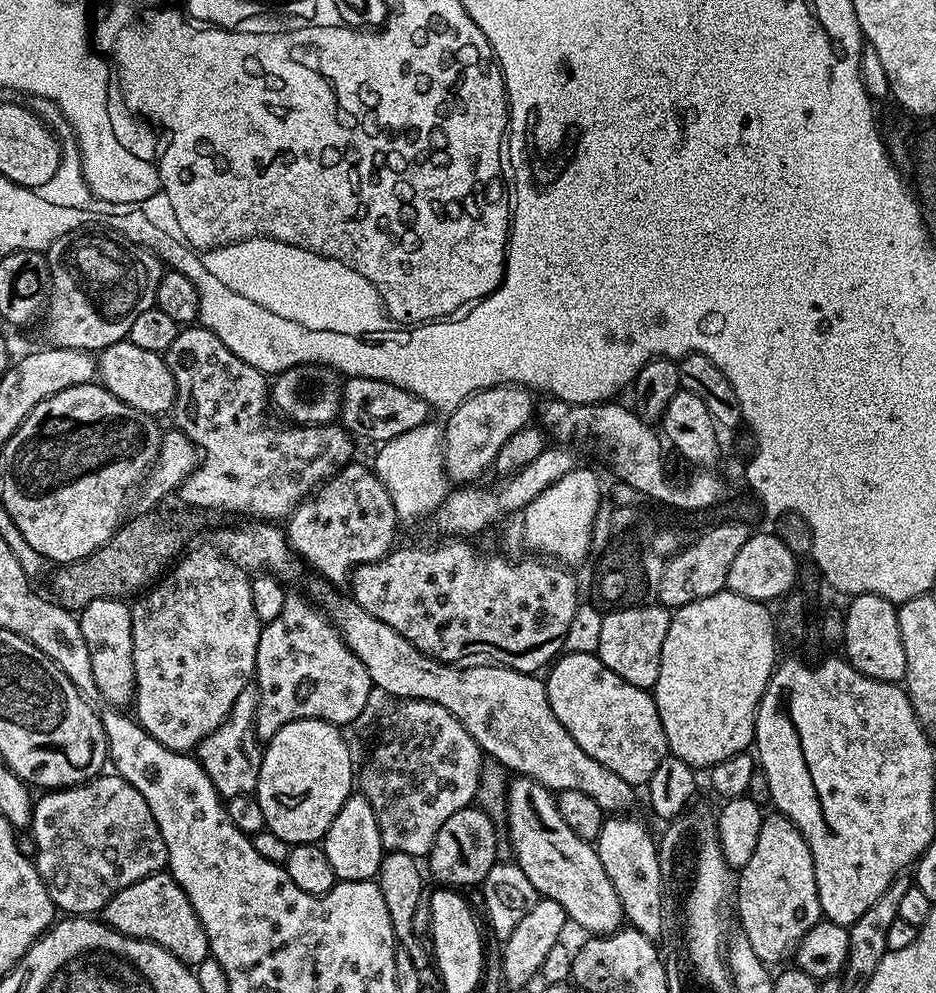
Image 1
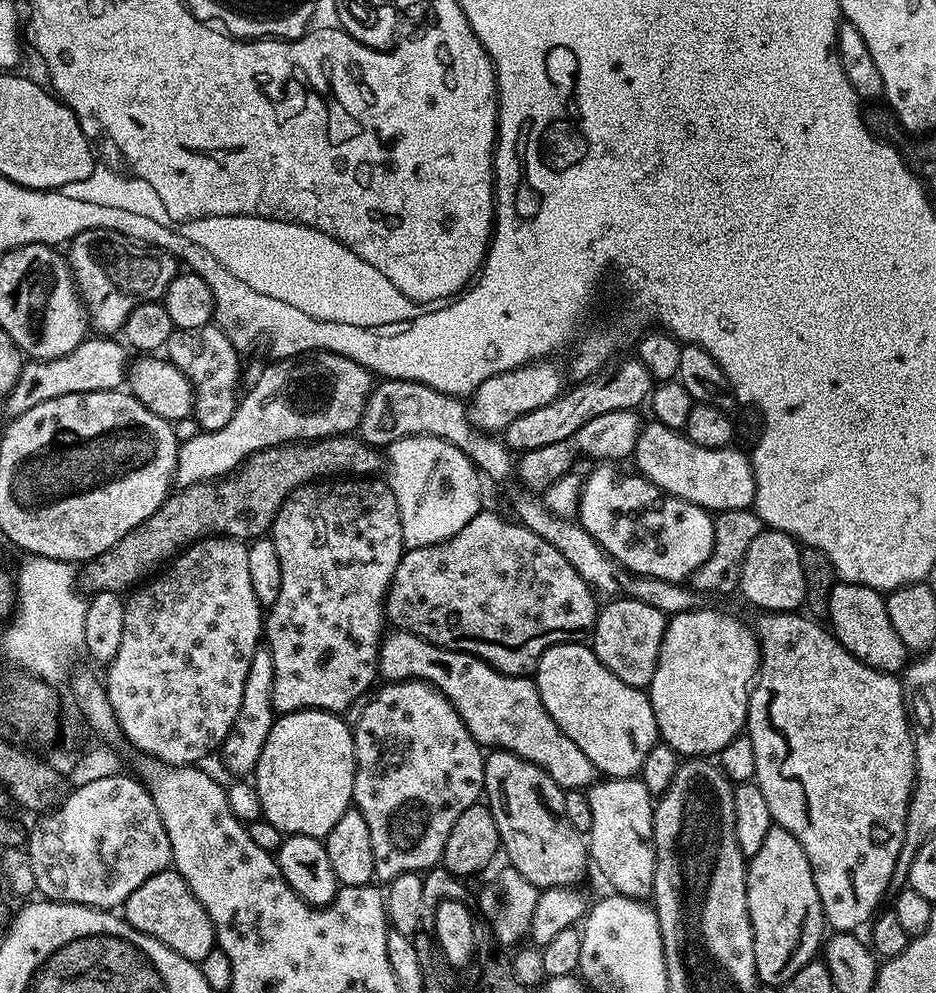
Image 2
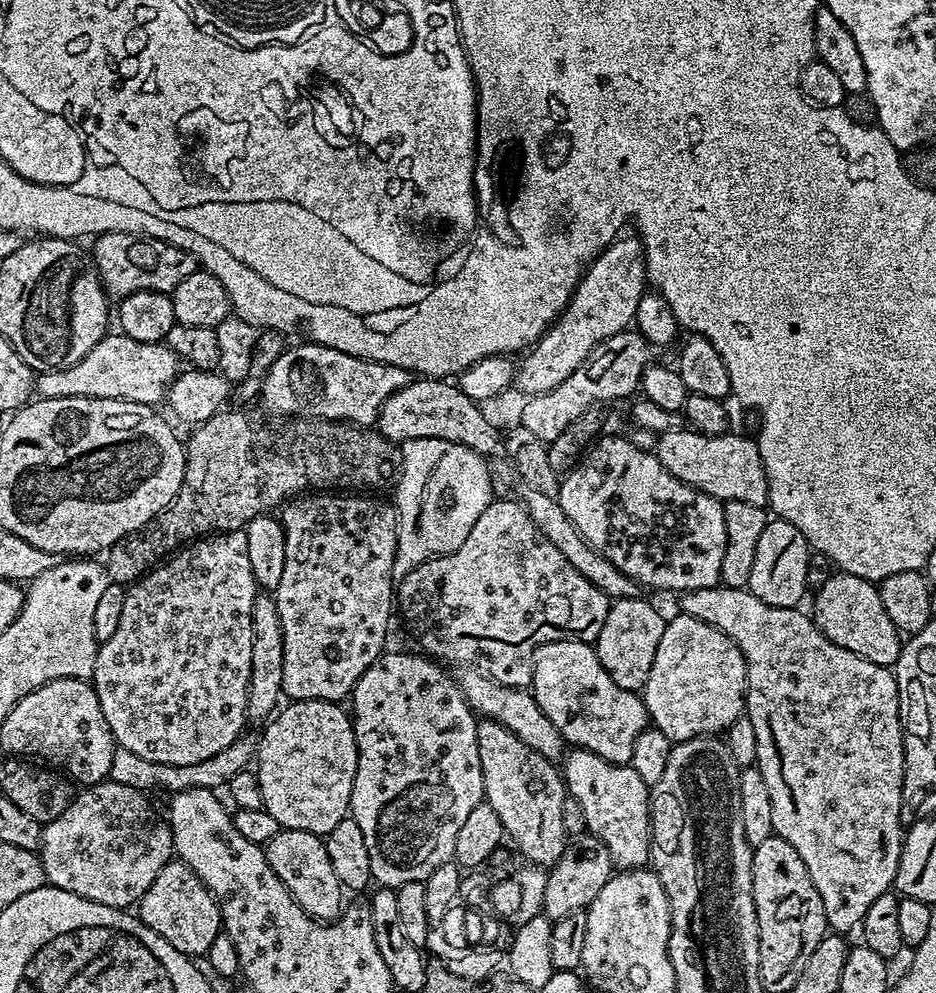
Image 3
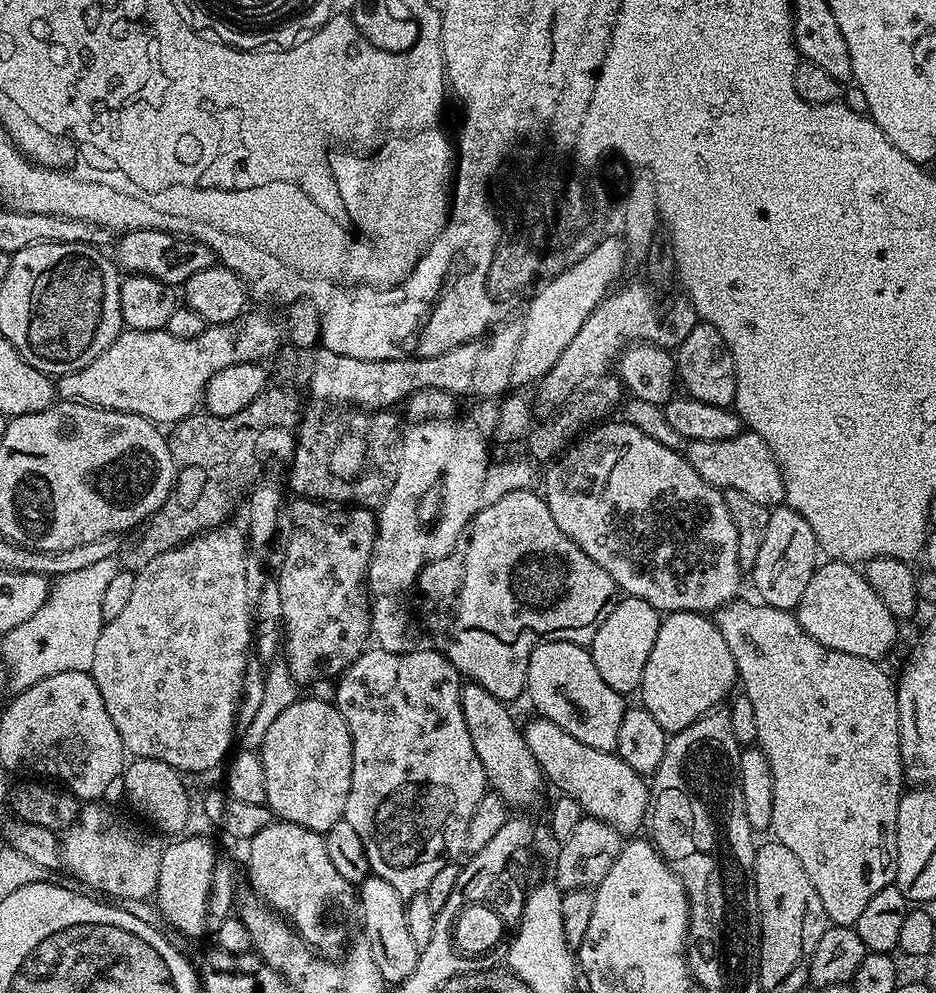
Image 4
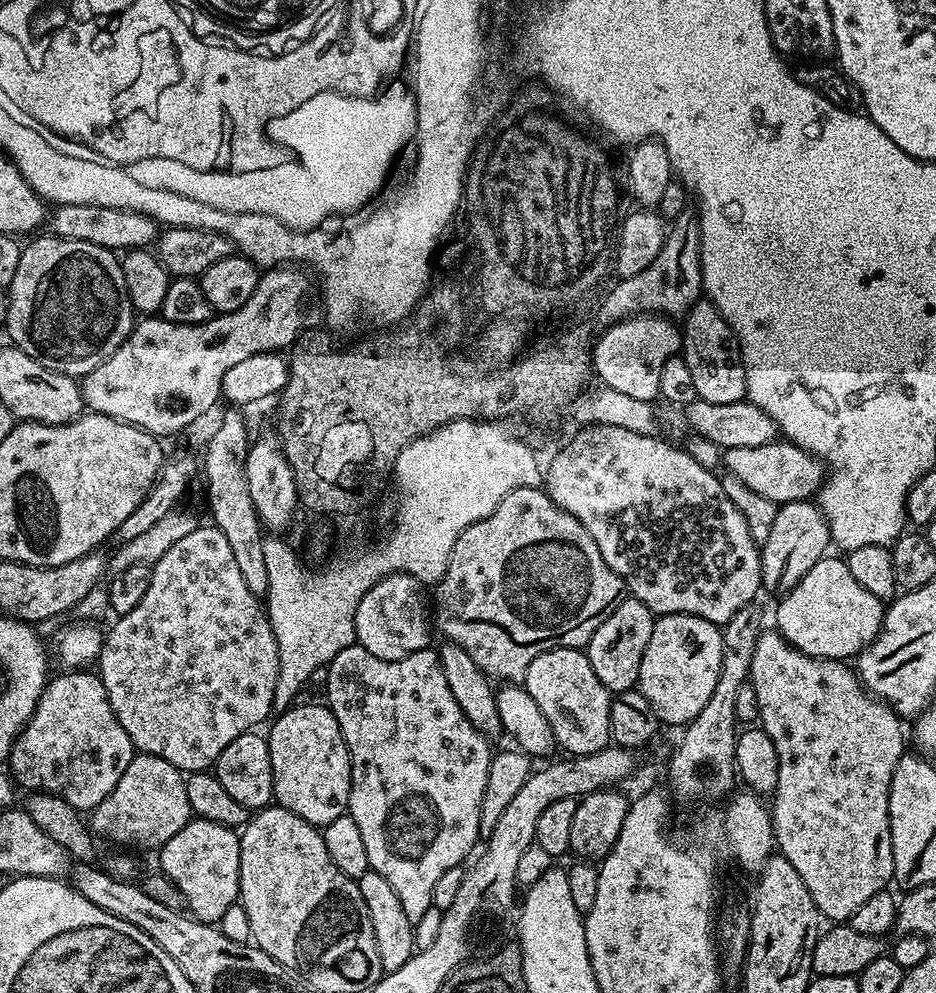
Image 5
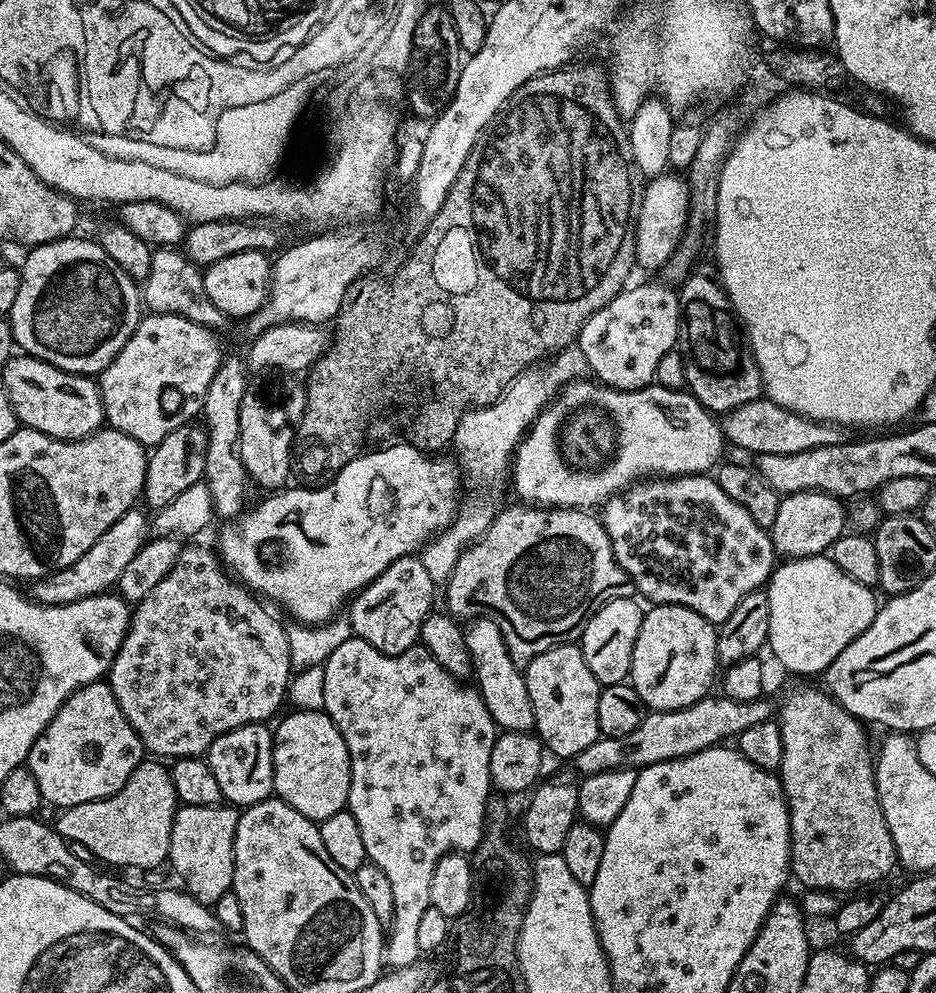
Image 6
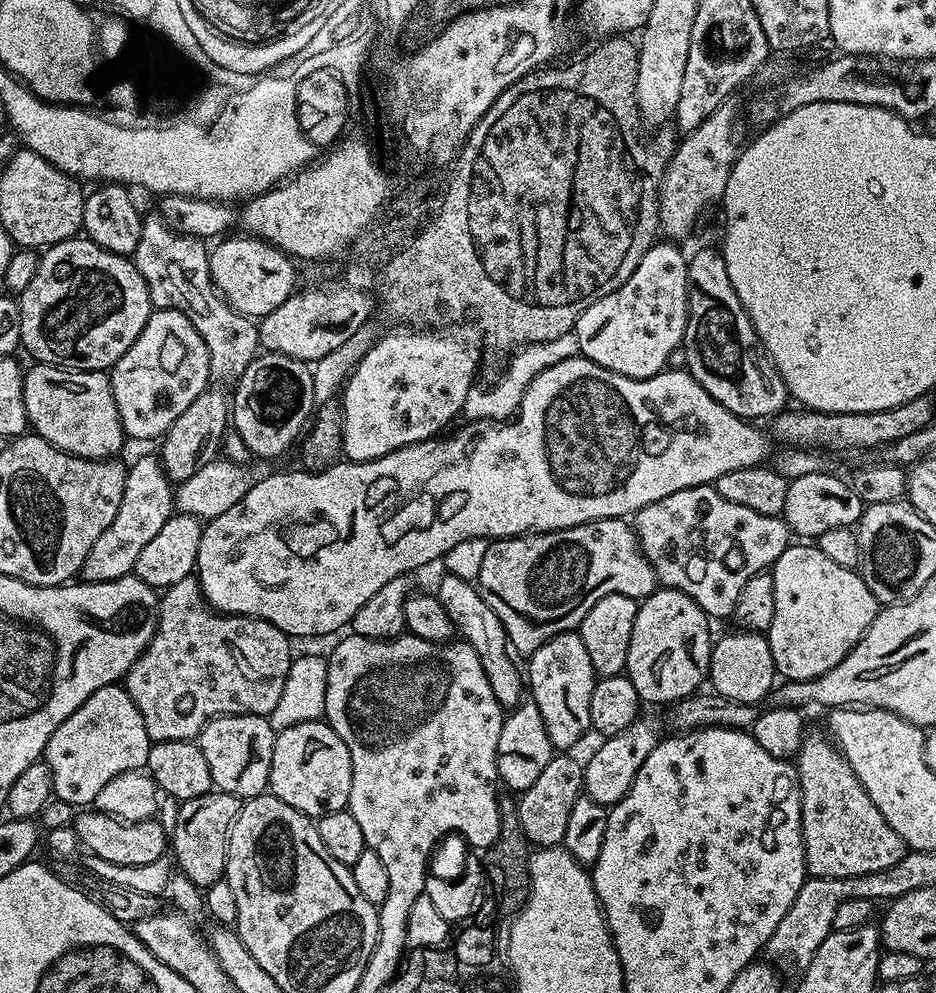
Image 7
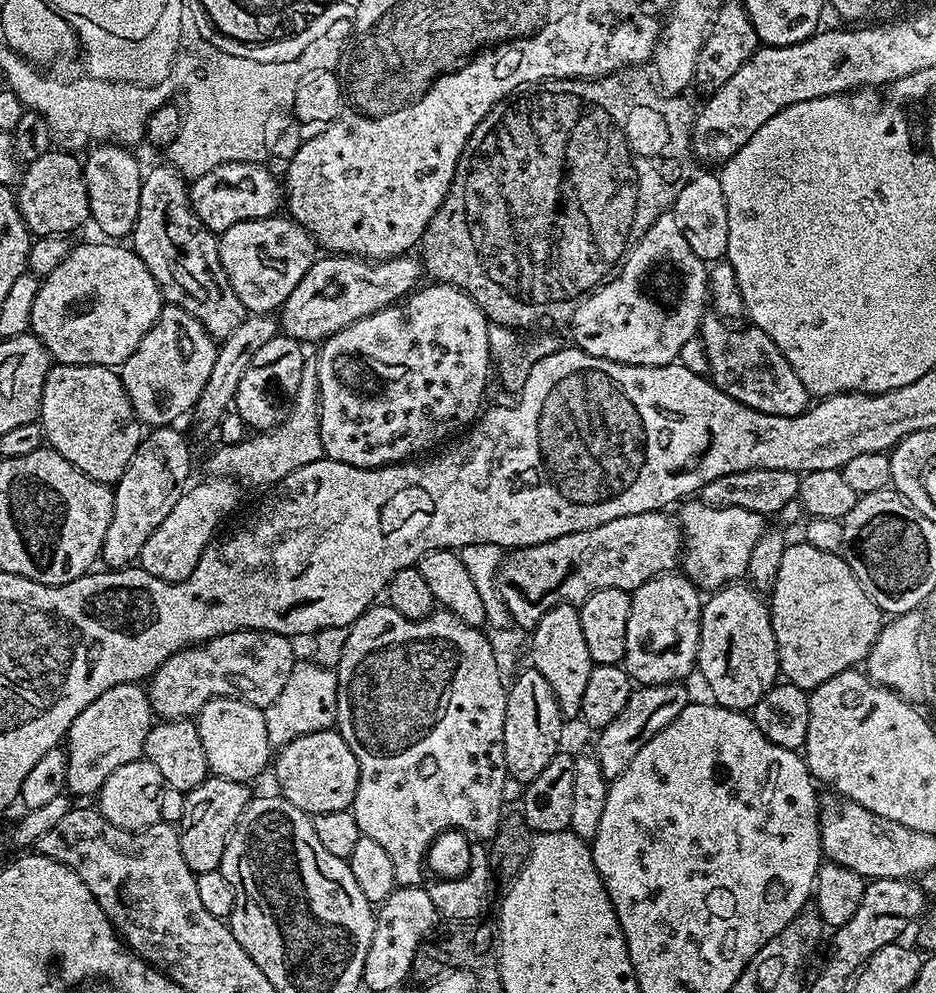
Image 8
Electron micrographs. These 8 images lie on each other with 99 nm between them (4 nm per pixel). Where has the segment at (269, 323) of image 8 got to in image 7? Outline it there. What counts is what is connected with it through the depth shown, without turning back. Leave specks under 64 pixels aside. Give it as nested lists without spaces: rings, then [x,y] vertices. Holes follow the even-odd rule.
[[[215,386],[205,388],[202,394],[198,394],[198,398],[194,398],[194,402],[190,402],[190,406],[186,406],[186,410],[182,410],[182,414],[178,414],[178,418],[159,441],[161,444],[158,459],[164,465],[164,472],[168,479],[179,482],[190,478],[194,470],[206,466],[206,462],[217,459],[219,452],[216,451],[224,440],[224,431],[229,431],[229,428],[229,393],[227,391],[224,393],[222,389]]]

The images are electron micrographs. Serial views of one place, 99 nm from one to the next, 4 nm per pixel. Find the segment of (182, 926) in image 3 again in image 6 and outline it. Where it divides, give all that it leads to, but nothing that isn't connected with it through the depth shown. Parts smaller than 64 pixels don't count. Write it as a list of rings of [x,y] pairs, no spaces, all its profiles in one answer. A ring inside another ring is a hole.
[[[221,802],[214,806],[190,806],[176,809],[170,834],[170,864],[180,875],[179,882],[200,903],[214,906],[222,894],[232,891],[234,878],[234,838],[241,809]]]

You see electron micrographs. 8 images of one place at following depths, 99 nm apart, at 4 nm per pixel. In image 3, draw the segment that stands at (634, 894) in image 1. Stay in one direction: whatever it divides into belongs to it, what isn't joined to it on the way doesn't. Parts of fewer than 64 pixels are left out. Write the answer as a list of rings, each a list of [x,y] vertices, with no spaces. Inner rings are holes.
[[[578,747],[563,757],[562,775],[567,795],[582,806],[588,832],[604,843],[613,865],[620,870],[645,867],[652,847],[650,786],[638,778],[631,766],[611,764],[606,758]]]

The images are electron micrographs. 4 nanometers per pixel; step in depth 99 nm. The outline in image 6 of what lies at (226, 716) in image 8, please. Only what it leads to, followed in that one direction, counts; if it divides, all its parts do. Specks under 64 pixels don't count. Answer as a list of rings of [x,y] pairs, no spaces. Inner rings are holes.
[[[267,723],[247,724],[238,726],[238,730],[230,730],[218,738],[209,746],[206,759],[210,766],[210,774],[218,781],[218,786],[222,789],[224,800],[232,806],[247,806],[257,804],[269,799],[273,795],[272,779],[274,778],[274,754],[272,746],[274,743],[274,732]]]

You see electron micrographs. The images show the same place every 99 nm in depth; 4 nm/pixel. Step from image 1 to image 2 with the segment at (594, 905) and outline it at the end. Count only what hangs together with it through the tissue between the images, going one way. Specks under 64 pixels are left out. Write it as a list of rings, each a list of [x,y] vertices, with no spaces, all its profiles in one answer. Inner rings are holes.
[[[493,749],[485,755],[484,789],[486,803],[498,828],[501,849],[509,859],[507,861],[511,868],[539,890],[567,888],[581,883],[579,880],[583,878],[584,871],[590,868],[588,846],[585,837],[566,814],[565,789],[560,788],[544,768],[513,752]]]

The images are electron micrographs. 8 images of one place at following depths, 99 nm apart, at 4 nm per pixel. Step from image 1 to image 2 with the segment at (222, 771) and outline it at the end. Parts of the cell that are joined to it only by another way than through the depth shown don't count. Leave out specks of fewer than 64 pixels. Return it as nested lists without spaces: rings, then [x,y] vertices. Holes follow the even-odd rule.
[[[258,646],[254,650],[254,658],[250,658],[250,674],[246,674],[246,687],[242,690],[242,706],[238,706],[238,718],[234,718],[234,726],[230,734],[226,734],[222,745],[224,764],[236,775],[233,777],[248,778],[255,773],[262,746],[266,746],[272,722],[278,715],[272,707],[273,694],[274,658],[267,646]]]

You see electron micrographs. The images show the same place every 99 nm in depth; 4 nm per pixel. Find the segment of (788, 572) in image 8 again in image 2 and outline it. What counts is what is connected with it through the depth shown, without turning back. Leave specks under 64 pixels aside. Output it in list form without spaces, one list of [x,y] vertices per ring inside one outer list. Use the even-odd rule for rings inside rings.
[[[836,582],[828,596],[828,620],[830,631],[836,637],[836,641],[847,652],[854,654],[854,658],[879,672],[903,673],[909,663],[910,653],[902,638],[898,638],[894,622],[890,622],[886,599],[881,593],[866,586]]]

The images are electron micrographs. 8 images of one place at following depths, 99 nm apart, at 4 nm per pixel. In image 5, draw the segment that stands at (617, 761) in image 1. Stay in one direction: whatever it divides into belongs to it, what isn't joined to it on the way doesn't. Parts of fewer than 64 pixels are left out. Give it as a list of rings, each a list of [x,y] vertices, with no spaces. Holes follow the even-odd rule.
[[[551,648],[526,670],[522,687],[534,698],[538,710],[546,718],[552,731],[553,741],[565,748],[565,753],[573,756],[594,754],[610,744],[610,706],[613,693],[608,691],[602,682],[598,682],[598,674],[594,674],[594,666],[590,666],[587,651],[579,648]]]

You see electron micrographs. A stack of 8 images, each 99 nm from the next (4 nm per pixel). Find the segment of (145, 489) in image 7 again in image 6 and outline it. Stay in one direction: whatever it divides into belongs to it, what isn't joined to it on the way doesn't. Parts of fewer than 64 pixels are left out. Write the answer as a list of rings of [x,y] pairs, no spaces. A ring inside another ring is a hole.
[[[134,507],[122,514],[122,518],[118,518],[118,522],[114,522],[114,526],[110,526],[110,530],[106,530],[106,534],[102,534],[102,538],[98,538],[98,542],[94,542],[94,546],[90,546],[90,550],[86,550],[82,558],[78,558],[78,562],[53,572],[43,580],[35,581],[31,585],[31,599],[37,604],[69,604],[115,589],[122,578],[122,570],[126,570],[128,563],[134,559],[134,554],[138,554],[138,550],[150,536],[149,517],[144,517],[140,511],[139,507]]]

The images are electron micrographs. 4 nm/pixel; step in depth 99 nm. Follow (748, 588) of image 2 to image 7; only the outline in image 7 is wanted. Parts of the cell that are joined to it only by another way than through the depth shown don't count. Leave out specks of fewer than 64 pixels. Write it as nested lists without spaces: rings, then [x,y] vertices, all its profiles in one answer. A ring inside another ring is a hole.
[[[806,472],[789,481],[782,518],[793,535],[804,540],[816,540],[830,529],[853,527],[859,523],[864,505],[851,483],[826,472]]]

